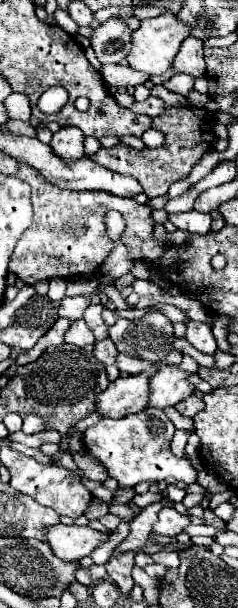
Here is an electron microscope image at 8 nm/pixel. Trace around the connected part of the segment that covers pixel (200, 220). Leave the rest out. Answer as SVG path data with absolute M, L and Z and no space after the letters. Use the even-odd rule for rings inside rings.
M178 212L178 214L170 214L168 220L178 228L178 230L186 230L186 232L196 232L196 234L208 234L210 232L210 214L204 212Z

